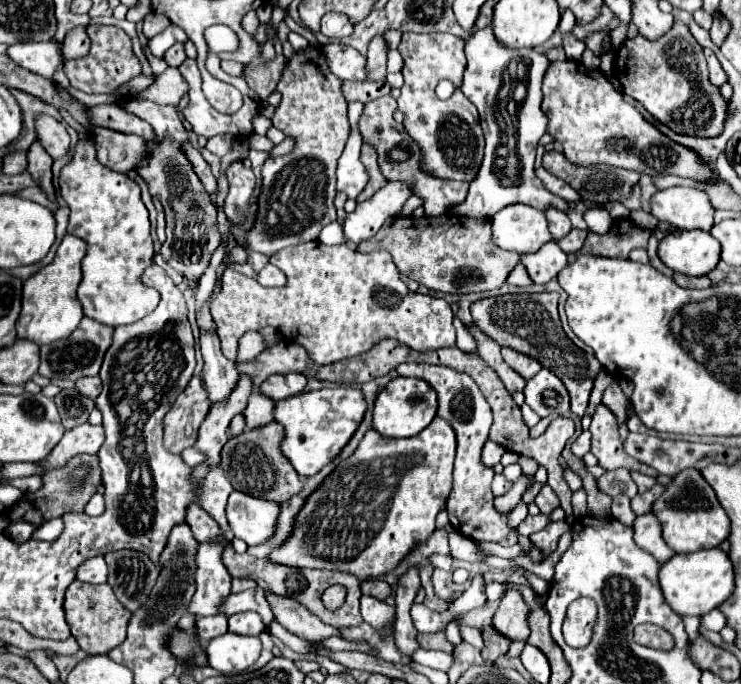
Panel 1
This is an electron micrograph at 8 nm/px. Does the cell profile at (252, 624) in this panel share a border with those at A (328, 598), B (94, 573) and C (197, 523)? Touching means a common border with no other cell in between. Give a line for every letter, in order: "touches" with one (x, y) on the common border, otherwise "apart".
A: apart
B: apart
C: apart

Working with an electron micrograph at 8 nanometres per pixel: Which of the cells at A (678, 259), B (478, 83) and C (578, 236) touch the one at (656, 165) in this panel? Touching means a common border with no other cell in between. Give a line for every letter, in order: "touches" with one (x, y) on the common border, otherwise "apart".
A: apart
B: touches (542, 98)
C: apart

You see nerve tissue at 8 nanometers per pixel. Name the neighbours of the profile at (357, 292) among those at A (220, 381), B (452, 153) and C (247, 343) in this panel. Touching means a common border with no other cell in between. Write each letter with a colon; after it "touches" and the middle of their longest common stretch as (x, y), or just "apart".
A: touches (221, 348)
B: apart
C: touches (239, 340)

